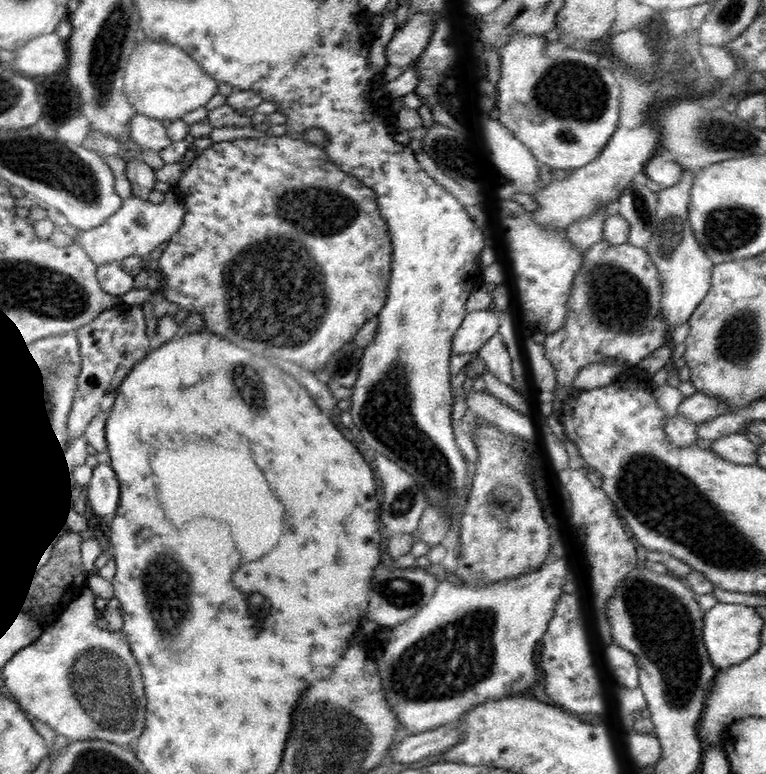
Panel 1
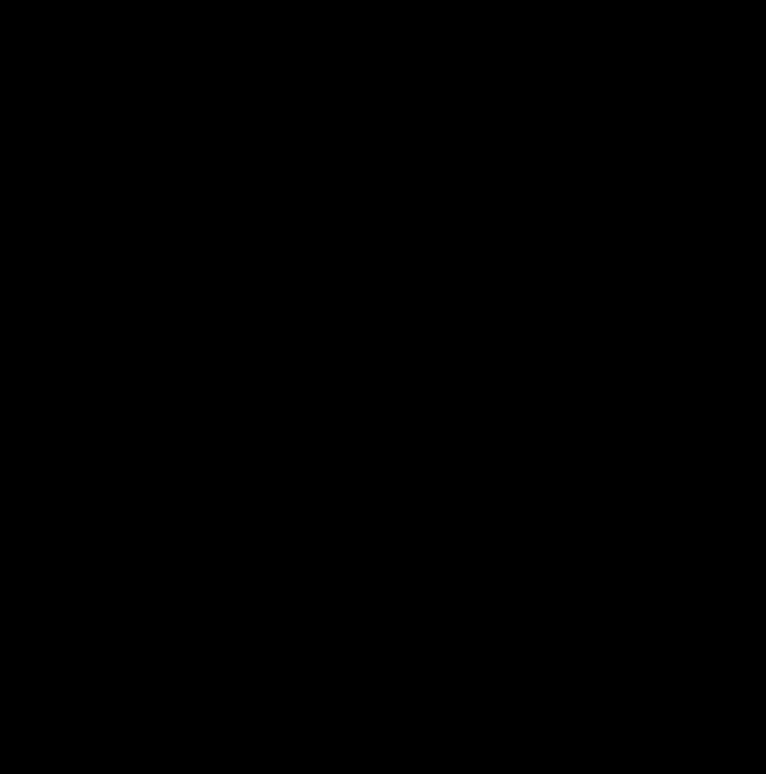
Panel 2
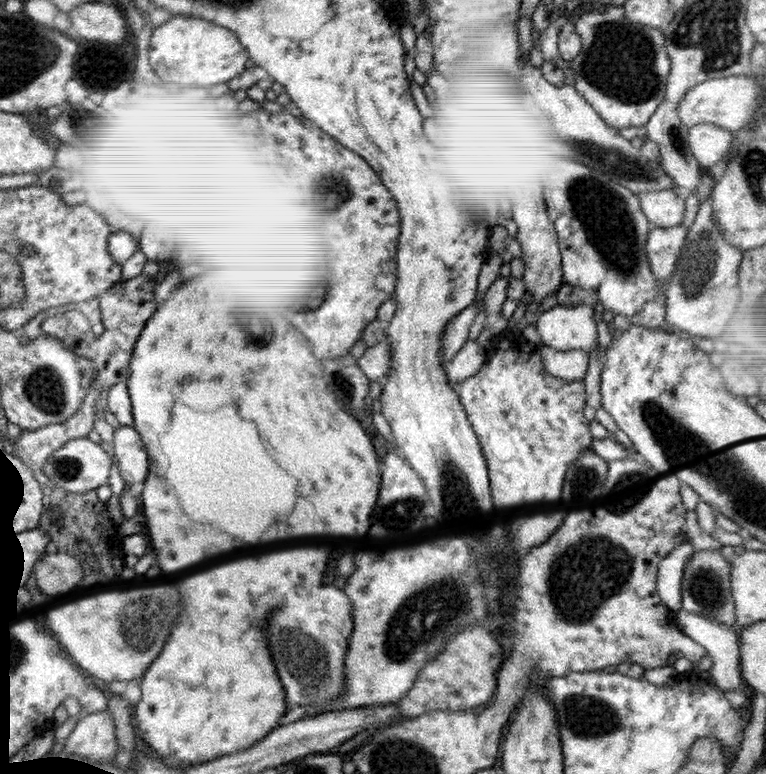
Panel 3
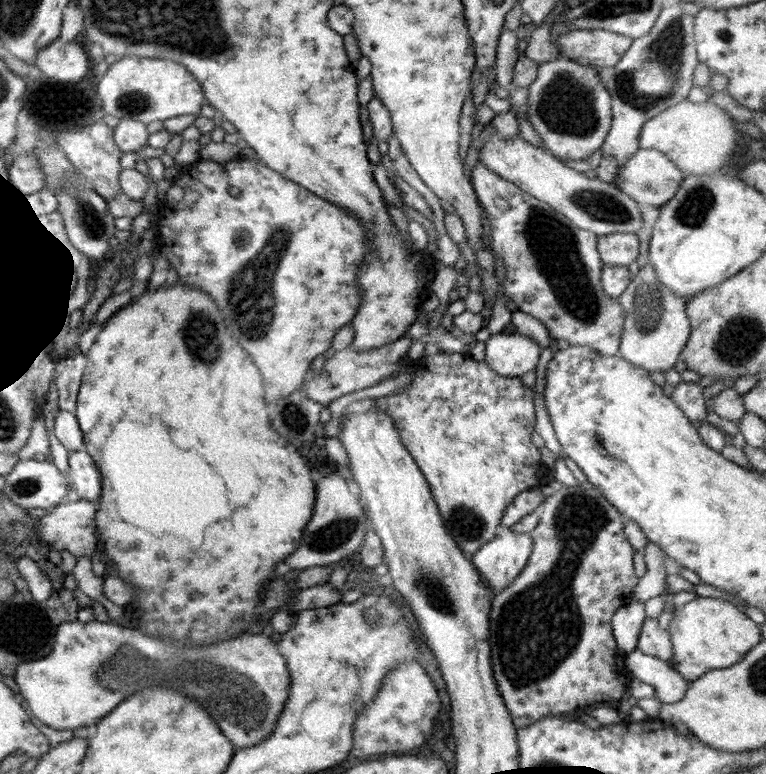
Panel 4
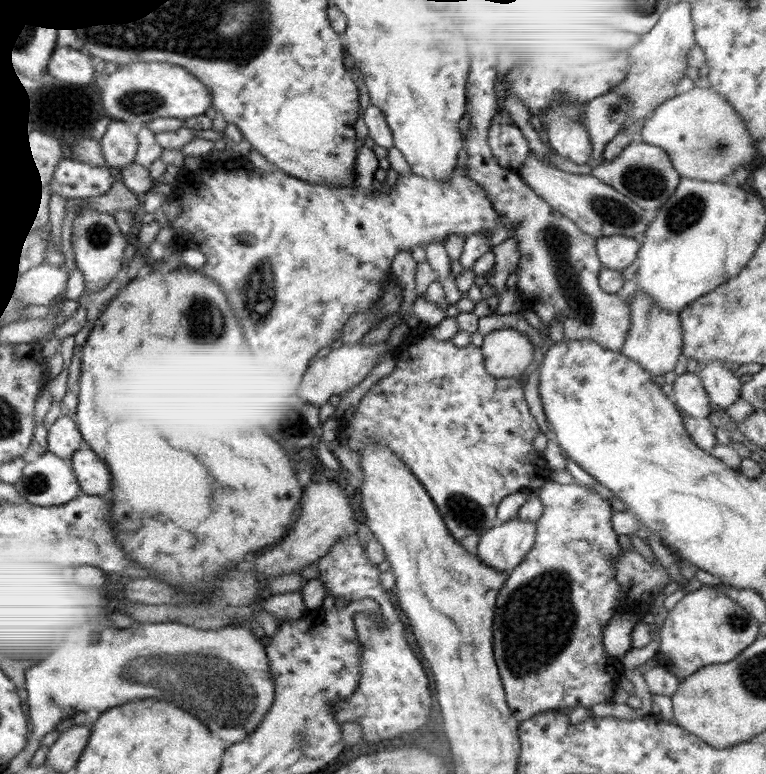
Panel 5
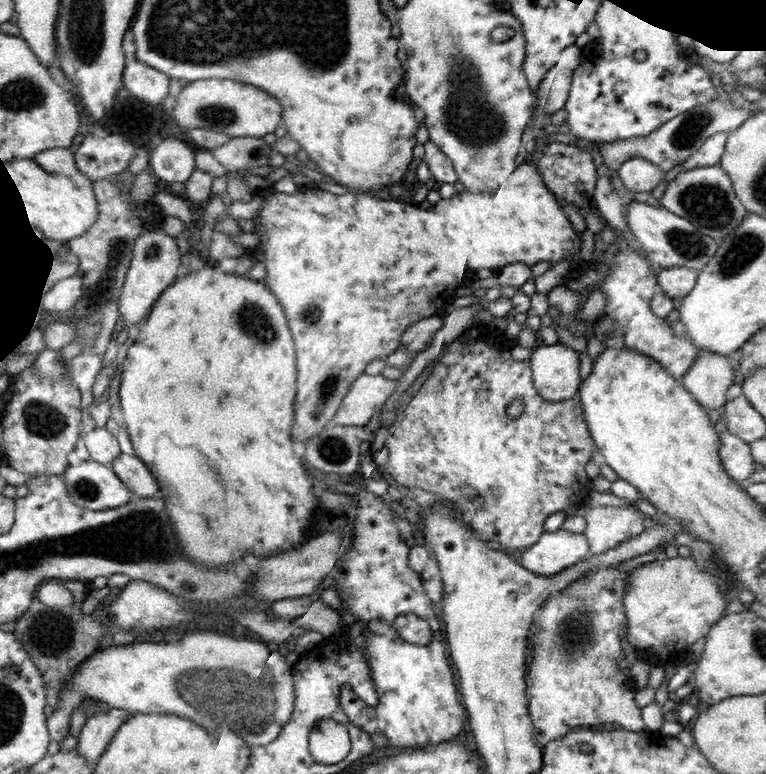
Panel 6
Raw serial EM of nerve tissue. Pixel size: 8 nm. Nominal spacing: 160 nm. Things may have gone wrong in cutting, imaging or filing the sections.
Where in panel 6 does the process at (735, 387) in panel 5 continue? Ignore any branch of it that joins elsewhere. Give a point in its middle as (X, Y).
(763, 390)

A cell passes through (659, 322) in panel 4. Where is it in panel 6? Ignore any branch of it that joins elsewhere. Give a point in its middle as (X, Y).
(711, 375)

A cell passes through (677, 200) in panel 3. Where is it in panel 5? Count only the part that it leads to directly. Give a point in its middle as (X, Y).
(618, 252)

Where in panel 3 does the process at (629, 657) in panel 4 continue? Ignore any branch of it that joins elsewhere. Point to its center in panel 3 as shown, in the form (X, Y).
(723, 644)

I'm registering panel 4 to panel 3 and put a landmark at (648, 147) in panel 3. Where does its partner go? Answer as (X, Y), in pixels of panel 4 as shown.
(599, 181)

